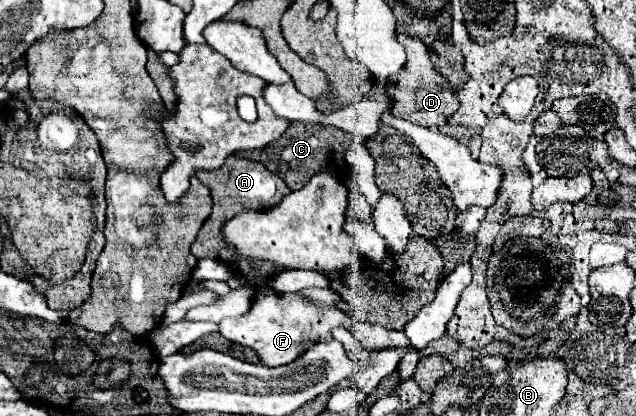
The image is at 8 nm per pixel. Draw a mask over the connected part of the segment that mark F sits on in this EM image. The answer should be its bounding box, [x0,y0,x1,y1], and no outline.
[219,285,419,381]

